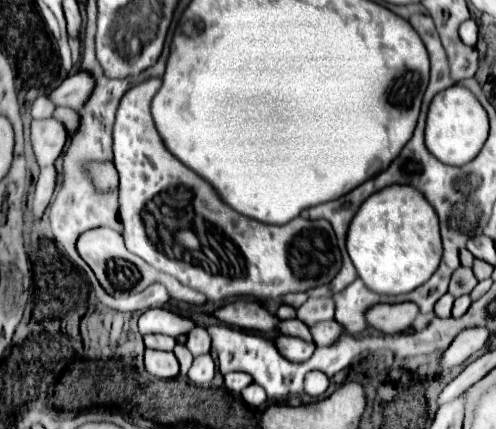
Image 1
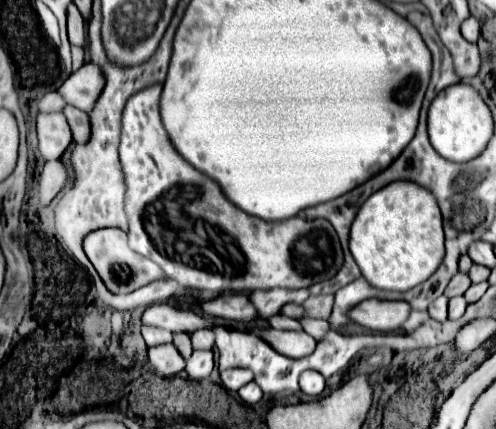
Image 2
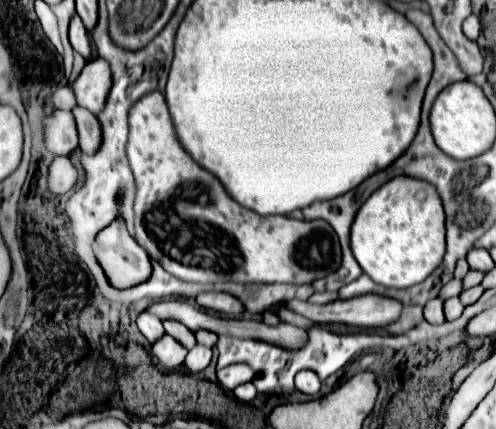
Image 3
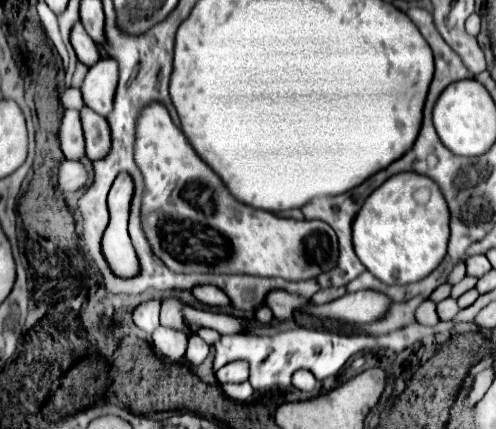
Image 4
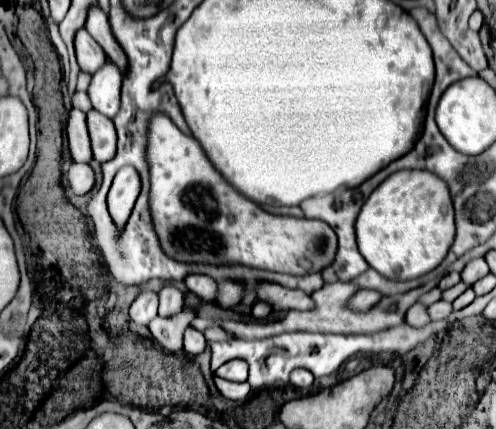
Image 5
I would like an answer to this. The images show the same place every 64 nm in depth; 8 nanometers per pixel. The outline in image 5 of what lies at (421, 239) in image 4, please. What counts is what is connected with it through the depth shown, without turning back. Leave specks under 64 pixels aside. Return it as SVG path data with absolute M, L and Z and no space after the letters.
M426 170L394 172L364 202L356 220L356 242L368 266L388 280L412 280L432 272L454 242L448 186Z

